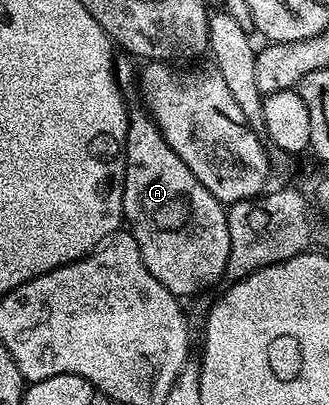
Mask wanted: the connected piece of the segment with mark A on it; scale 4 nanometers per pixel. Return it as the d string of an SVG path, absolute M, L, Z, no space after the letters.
M144 109L129 111L129 124L123 152L125 163L125 183L121 188L121 209L127 229L139 245L143 265L173 295L180 296L181 290L197 291L200 287L209 287L225 274L228 250L231 238L228 236L228 217L226 208L203 184L191 173L191 169L178 157L175 149L167 145L163 133L157 128L153 116Z

